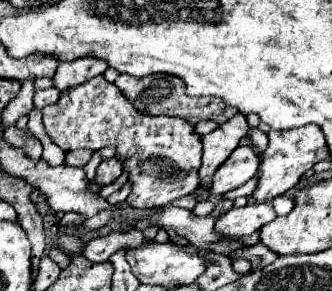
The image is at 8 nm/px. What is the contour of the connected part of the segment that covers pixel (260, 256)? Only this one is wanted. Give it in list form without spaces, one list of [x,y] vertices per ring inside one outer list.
[[[256,243],[252,247],[242,247],[230,255],[230,259],[236,259],[236,257],[248,259],[252,263],[252,271],[256,271],[256,269],[264,269],[266,265],[270,265],[278,255],[272,253],[268,247],[264,247],[264,243]]]

